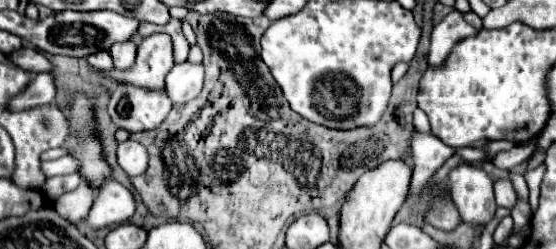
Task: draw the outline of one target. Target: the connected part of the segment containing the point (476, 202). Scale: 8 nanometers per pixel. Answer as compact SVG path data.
M467 162L451 168L447 176L451 198L465 222L487 224L497 210L491 176Z

